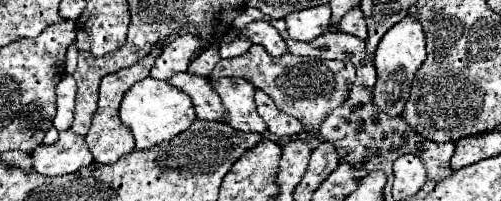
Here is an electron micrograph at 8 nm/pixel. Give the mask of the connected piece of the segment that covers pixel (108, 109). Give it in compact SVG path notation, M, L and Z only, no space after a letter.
M157 46L155 50L151 50L149 56L145 56L139 64L133 64L131 68L123 68L123 70L117 70L113 74L107 74L103 80L101 80L101 88L99 88L99 102L97 102L97 110L93 114L93 120L91 120L91 126L89 126L89 132L85 134L85 144L89 146L93 158L97 162L103 162L103 164L111 164L115 160L119 160L123 154L131 152L135 148L133 144L133 136L129 132L127 126L123 126L123 122L119 120L119 102L123 98L123 94L127 92L127 88L131 88L135 82L143 80L149 76L149 68L151 64L155 62L155 56L159 56L161 48Z

